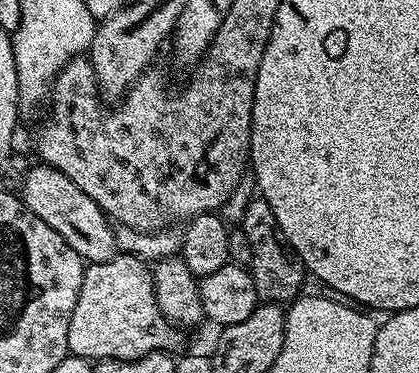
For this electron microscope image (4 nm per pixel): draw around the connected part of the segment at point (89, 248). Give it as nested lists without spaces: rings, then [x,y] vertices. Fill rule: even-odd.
[[[42,163],[32,164],[25,175],[21,196],[23,205],[29,207],[37,219],[49,223],[49,227],[53,227],[53,231],[57,231],[57,235],[61,235],[61,239],[65,239],[65,243],[69,243],[69,247],[73,247],[84,262],[108,261],[116,256],[116,230],[112,222],[103,209],[97,207],[97,203],[93,203],[93,199],[89,199],[77,183],[73,183],[73,179],[69,179],[69,175],[61,175],[61,171]]]

